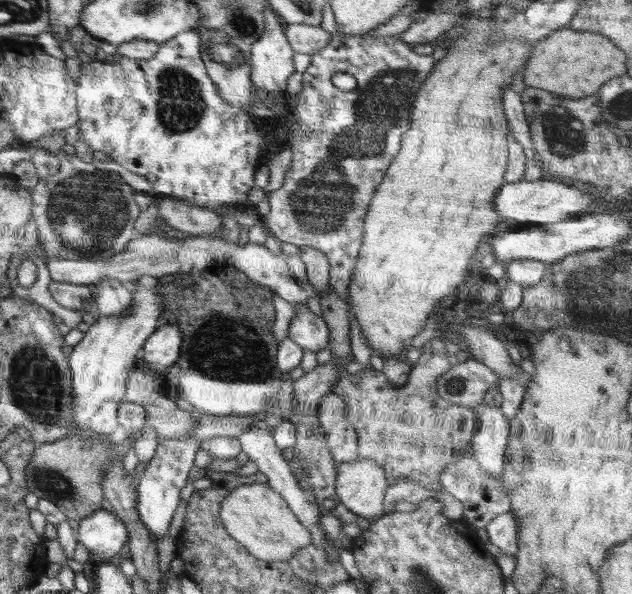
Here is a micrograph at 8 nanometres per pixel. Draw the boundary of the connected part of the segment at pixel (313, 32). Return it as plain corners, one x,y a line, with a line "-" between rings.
304,23
285,25
284,34
291,49
305,57
323,50
324,46
327,46
332,40
332,35
321,27
308,26

